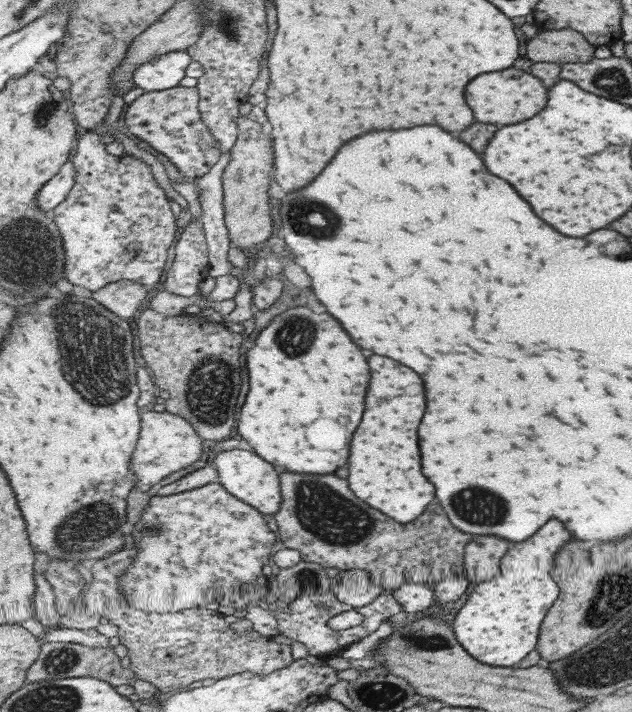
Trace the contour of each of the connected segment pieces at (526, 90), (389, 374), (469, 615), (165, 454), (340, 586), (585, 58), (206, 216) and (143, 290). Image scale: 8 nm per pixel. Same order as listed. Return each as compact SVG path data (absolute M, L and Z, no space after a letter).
M511 68L475 78L475 82L471 82L471 86L467 88L467 102L471 102L471 108L475 110L479 122L499 122L501 126L507 126L537 116L549 102L549 90L537 76Z
M371 356L373 382L367 394L367 414L351 452L349 482L353 492L403 524L417 521L435 500L435 484L421 470L419 424L425 416L425 384L415 370L385 356Z
M549 522L529 540L512 543L501 561L501 576L475 588L469 604L455 618L459 642L467 652L475 654L475 659L490 666L516 667L537 648L541 624L559 598L553 575L557 554L573 538L563 522Z
M147 411L142 413L142 432L138 448L135 450L133 470L138 478L137 489L140 491L151 490L157 482L165 476L175 474L191 464L195 464L203 456L203 439L191 422L171 411Z
M346 570L335 586L340 602L355 606L355 609L371 605L383 593L383 588L375 585L367 570Z
M572 28L539 30L530 39L529 58L537 62L589 62L593 59L596 46L587 41L585 35Z
M231 151L225 153L220 158L220 162L210 171L209 174L204 177L196 177L195 184L199 185L201 194L199 194L199 204L202 208L200 214L201 221L203 221L203 227L206 230L207 245L210 250L210 276L224 276L230 278L231 270L233 270L233 264L229 262L229 250L231 250L230 232L226 225L226 209L224 208L224 184L221 176L224 175L226 169L230 166Z
M131 280L112 282L101 290L92 292L93 298L102 303L107 310L119 314L121 318L129 318L137 314L141 302L149 296L149 287Z

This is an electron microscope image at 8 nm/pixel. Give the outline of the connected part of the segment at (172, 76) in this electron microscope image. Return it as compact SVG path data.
M175 51L151 59L135 69L133 80L145 91L174 89L181 84L193 62L188 51Z

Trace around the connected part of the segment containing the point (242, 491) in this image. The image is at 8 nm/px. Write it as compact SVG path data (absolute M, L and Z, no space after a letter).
M241 449L221 450L213 458L213 466L219 473L219 482L231 494L243 499L243 502L250 503L263 514L275 515L281 510L283 502L281 468L277 470L274 464L267 462L261 456L257 456L255 452Z

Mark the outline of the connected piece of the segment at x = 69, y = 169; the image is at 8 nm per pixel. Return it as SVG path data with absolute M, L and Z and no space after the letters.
M73 162L63 165L61 173L42 189L42 193L39 193L39 207L47 212L55 210L55 206L59 206L72 192L76 184L77 174Z

